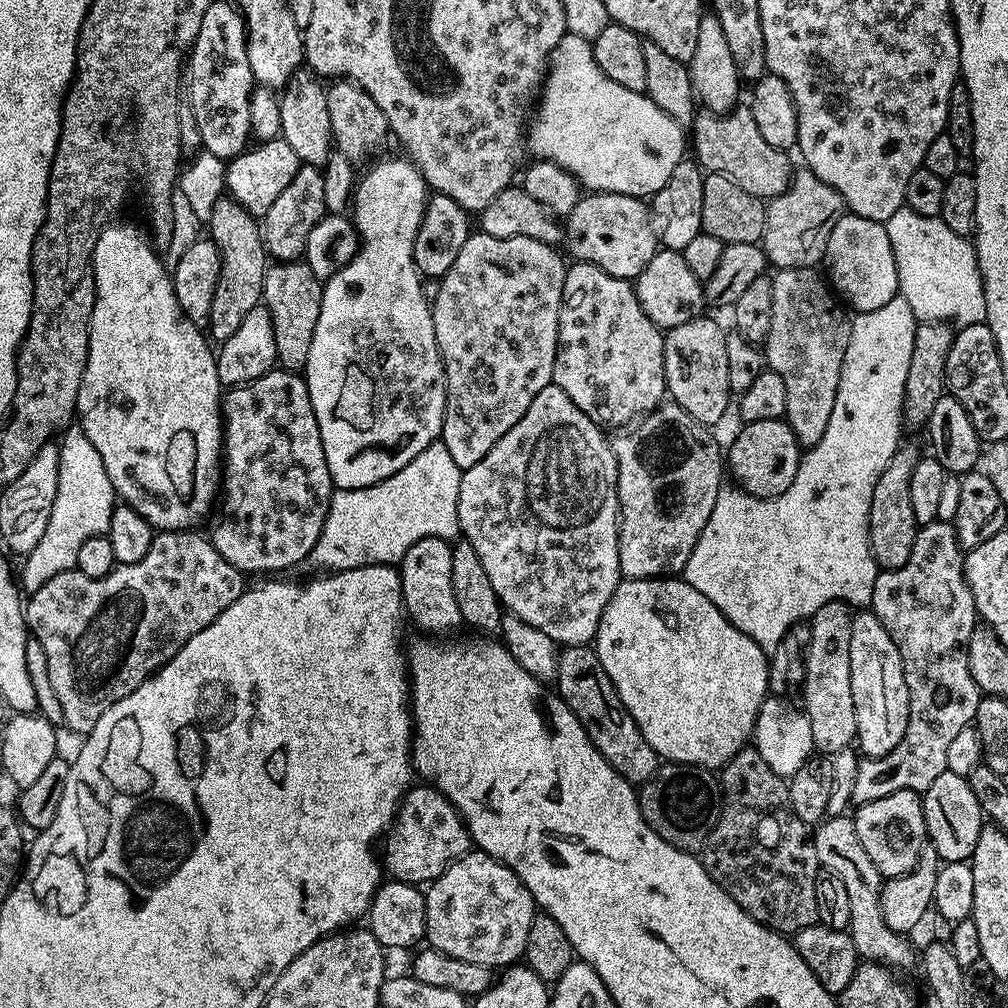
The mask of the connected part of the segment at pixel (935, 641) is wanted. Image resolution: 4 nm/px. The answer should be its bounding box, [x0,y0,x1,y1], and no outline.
[852,518,982,806]

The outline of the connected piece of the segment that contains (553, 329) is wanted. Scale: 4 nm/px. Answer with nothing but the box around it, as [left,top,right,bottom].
[430,231,566,465]

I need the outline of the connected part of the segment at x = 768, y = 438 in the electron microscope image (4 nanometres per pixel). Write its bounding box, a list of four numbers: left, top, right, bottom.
[726,419,802,500]

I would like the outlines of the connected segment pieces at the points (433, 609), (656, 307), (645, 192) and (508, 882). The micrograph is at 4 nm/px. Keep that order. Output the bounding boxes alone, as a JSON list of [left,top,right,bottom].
[[398,538,461,632],[634,247,706,330],[526,34,686,198],[425,850,538,970]]

